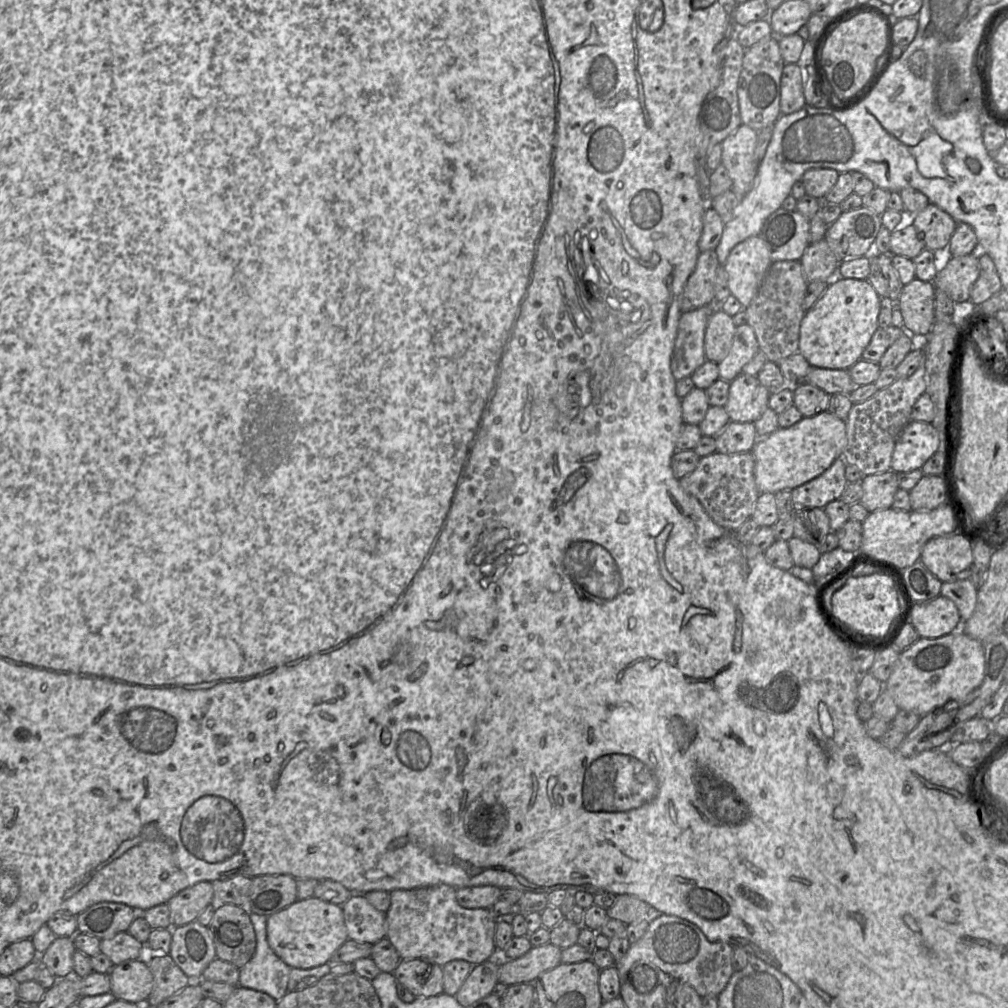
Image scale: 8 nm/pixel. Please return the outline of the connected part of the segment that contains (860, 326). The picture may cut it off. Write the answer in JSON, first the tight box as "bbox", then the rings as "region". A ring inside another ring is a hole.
{"bbox":[798,277,881,370],"region":[[[834,277],[828,282],[828,287],[821,297],[805,312],[800,325],[798,351],[812,367],[849,370],[856,362],[862,359],[863,351],[878,329],[880,309],[881,297],[868,279]]]}

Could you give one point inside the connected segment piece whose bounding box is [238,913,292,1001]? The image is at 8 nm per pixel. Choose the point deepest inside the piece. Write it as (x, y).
(266, 972)

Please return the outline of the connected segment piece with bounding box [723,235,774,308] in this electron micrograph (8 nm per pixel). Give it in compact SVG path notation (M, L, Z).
M760 235L737 244L724 263L730 292L746 308L774 261Z

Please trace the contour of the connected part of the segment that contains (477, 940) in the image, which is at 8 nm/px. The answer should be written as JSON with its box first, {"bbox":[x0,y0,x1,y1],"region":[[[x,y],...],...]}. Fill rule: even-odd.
{"bbox":[386,884,500,966],"region":[[[439,884],[389,892],[390,907],[386,915],[386,937],[401,959],[422,959],[444,966],[452,960],[465,960],[477,965],[500,955],[494,936],[496,918],[489,909],[460,906],[454,887]]]}

